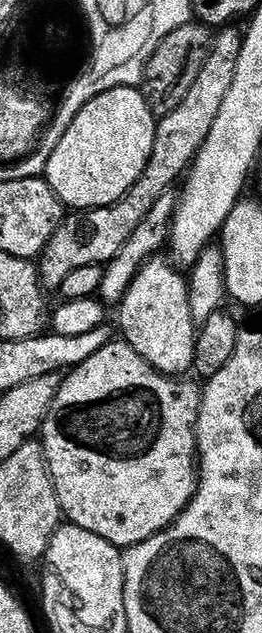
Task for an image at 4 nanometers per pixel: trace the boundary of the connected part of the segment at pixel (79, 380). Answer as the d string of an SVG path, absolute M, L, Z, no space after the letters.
M113 338L105 346L101 346L101 350L97 350L93 354L89 354L89 358L85 358L85 362L81 362L78 366L70 369L64 375L61 386L57 390L57 394L53 398L51 408L47 411L47 417L43 419L41 427L41 443L43 446L43 453L45 454L45 462L47 463L47 472L51 476L51 481L55 487L57 494L57 502L59 503L59 511L65 517L66 523L76 524L81 526L81 530L89 530L93 534L98 534L101 538L105 538L105 542L114 544L116 548L125 550L129 546L133 546L137 542L145 542L145 538L149 538L153 534L157 534L161 529L167 528L177 518L177 514L190 502L191 496L195 493L195 482L197 479L197 453L195 451L195 423L197 422L197 414L199 413L199 397L201 395L200 385L194 379L183 380L187 378L180 378L179 376L166 376L164 372L159 372L152 364L145 362L145 358L141 358L141 354L137 354L137 350L133 350L133 346L129 346L127 341L122 338Z

